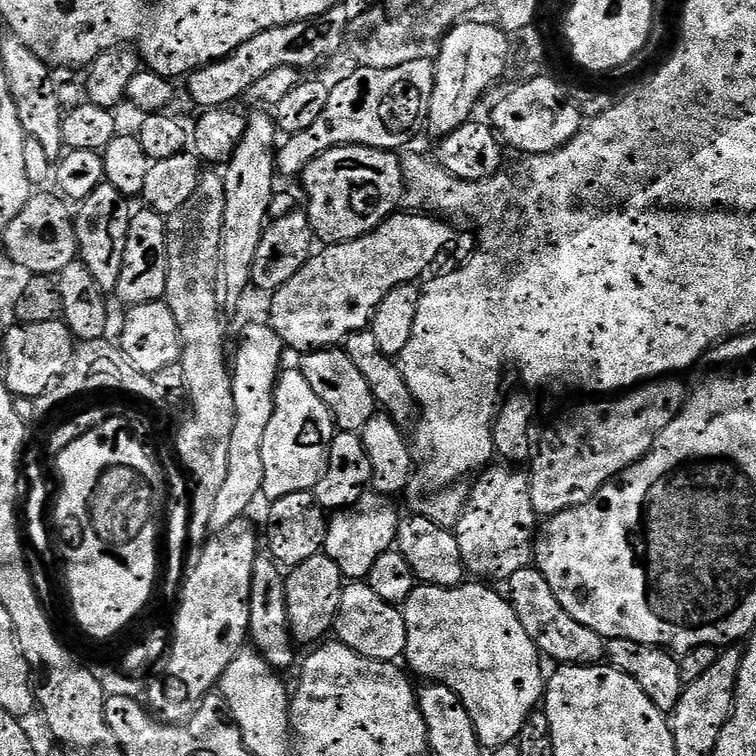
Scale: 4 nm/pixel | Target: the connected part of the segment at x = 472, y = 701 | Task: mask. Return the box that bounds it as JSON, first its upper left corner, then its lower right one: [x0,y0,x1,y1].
[402,582,546,750]

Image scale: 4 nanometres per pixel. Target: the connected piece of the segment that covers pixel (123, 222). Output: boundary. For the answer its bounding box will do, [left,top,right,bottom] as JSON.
[74,182,134,294]

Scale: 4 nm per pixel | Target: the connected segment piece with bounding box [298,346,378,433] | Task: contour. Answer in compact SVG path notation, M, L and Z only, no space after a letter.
M339 347L321 348L303 353L299 357L298 367L306 374L314 394L326 402L330 414L334 418L337 429L342 432L358 432L370 422L370 418L378 410L378 405L370 386L366 386L366 378L354 362Z

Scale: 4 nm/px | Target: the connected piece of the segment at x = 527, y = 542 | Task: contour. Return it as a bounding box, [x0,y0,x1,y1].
[454,464,538,582]

